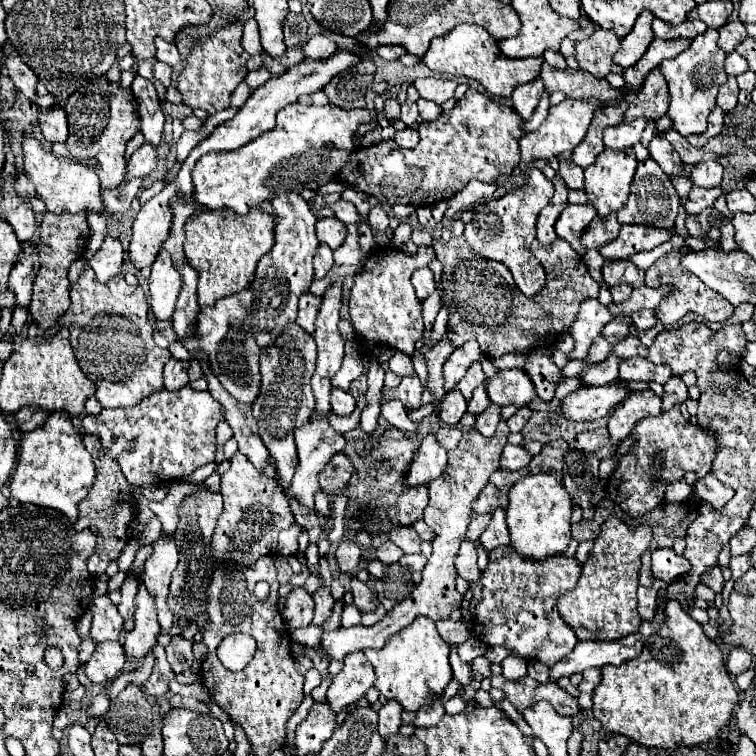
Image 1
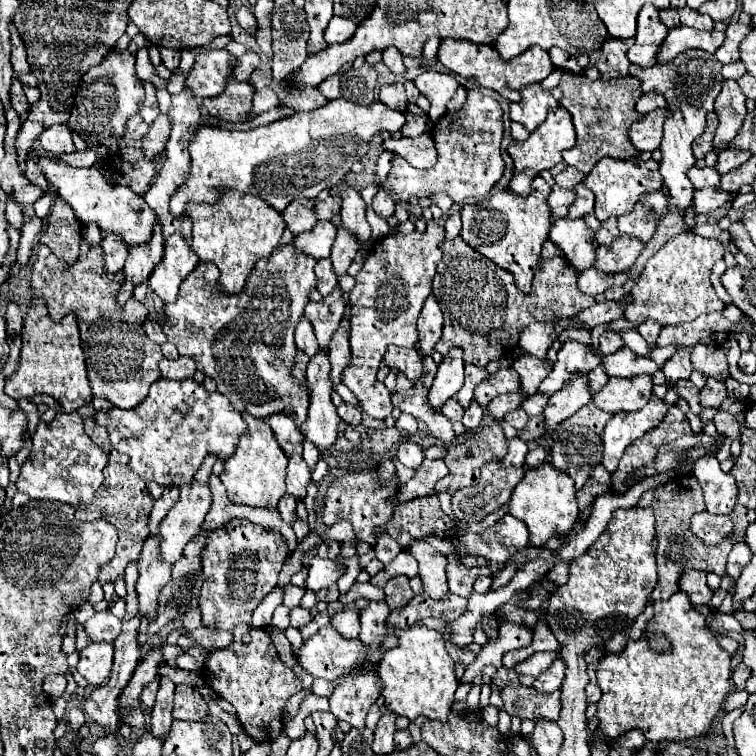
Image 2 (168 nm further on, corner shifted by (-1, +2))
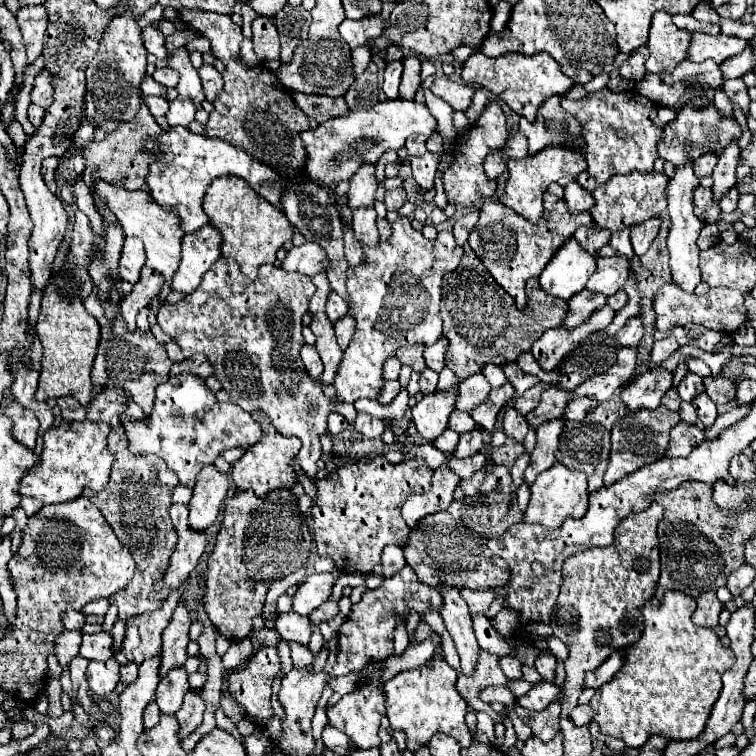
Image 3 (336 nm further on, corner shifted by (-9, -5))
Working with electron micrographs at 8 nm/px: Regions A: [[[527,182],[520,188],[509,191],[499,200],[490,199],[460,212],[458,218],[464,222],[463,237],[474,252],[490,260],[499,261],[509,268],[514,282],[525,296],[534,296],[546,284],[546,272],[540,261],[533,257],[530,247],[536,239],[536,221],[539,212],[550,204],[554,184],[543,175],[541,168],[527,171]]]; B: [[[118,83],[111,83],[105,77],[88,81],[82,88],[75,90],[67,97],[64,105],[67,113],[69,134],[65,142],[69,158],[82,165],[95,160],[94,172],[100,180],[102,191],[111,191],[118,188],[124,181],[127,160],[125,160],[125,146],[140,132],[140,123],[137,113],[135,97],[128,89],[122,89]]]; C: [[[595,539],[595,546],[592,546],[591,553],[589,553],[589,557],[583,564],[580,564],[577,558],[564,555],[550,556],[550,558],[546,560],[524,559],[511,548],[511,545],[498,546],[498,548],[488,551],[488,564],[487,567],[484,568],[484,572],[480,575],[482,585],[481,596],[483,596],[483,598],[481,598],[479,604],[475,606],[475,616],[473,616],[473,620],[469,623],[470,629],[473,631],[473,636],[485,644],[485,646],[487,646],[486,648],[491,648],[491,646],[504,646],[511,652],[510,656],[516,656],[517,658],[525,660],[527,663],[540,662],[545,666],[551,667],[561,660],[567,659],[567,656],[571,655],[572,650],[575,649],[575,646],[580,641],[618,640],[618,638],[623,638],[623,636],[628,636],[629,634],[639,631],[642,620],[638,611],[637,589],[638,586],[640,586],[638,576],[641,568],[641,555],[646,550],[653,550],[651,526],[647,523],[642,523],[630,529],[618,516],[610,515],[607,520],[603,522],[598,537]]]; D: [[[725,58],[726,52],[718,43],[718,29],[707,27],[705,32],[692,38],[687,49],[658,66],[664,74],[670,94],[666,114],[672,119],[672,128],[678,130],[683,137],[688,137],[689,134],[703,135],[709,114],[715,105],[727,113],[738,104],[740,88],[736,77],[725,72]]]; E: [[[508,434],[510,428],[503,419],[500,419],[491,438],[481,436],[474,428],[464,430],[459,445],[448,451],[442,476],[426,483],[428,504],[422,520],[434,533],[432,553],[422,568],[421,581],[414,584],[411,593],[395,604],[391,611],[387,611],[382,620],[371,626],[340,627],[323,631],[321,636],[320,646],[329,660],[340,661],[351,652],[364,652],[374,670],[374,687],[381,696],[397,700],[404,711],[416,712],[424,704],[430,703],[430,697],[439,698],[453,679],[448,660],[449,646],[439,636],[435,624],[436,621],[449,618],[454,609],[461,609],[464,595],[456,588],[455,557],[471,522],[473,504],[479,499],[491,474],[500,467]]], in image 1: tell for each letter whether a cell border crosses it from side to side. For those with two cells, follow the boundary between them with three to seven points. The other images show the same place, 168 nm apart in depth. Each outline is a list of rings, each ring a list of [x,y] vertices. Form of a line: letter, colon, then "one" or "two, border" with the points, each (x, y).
A: one
B: one
C: two, border (582, 564), (574, 587), (565, 591), (555, 601), (559, 615), (579, 641)
D: two, border (728, 75), (718, 88), (716, 104)
E: two, border (435, 621), (425, 615), (417, 615), (380, 648), (367, 648), (363, 651)

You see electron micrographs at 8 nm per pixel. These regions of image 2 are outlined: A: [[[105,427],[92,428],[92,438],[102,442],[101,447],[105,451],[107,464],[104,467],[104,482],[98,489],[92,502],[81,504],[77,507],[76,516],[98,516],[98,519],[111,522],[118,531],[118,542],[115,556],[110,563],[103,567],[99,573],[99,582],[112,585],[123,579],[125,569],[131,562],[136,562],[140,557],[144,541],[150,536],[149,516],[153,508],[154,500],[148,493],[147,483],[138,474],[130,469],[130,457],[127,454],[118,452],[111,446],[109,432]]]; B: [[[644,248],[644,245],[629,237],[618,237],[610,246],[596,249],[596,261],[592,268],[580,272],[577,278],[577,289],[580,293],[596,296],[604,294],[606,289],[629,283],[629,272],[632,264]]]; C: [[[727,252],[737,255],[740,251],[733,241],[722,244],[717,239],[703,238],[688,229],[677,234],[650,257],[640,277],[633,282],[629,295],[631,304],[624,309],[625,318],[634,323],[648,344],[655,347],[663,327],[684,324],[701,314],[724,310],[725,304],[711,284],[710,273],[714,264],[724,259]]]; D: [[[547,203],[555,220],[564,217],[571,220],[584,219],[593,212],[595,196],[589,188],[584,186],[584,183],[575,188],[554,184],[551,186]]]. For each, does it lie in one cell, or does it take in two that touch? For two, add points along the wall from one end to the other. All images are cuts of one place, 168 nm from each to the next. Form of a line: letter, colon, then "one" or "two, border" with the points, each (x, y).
A: one
B: two, border (592, 267), (604, 273), (623, 271), (626, 273)
C: two, border (636, 326), (642, 321), (651, 318), (662, 327)
D: two, border (575, 188), (574, 201), (564, 214), (565, 216)

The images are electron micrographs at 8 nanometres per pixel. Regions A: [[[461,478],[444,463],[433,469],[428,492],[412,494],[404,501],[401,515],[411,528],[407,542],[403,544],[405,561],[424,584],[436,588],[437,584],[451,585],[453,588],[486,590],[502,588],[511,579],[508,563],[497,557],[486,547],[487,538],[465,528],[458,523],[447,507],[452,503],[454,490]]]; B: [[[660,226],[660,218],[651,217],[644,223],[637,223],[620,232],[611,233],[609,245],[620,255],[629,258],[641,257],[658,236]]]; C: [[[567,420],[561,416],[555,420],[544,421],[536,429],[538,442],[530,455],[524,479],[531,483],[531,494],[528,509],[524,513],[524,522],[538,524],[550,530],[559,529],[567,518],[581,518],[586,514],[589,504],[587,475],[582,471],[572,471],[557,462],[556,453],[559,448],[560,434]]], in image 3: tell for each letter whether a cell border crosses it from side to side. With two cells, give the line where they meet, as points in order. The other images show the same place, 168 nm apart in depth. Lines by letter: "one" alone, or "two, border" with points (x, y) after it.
A: two, border (446, 510), (432, 512), (411, 529)
B: two, border (629, 228), (629, 241), (636, 256)
C: two, border (556, 462), (544, 470), (532, 484)

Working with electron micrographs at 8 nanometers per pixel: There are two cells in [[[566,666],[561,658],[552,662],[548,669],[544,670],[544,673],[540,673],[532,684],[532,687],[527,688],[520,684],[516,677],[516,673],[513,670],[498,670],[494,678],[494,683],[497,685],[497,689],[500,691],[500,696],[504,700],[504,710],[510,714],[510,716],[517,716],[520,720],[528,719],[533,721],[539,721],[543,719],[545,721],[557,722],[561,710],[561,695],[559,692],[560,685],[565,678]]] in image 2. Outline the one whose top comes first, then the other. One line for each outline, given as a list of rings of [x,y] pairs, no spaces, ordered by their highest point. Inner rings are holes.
[[[556,659],[548,669],[544,670],[544,673],[540,673],[535,678],[532,688],[541,694],[549,694],[549,692],[559,690],[565,678],[565,670],[566,666],[562,659]]]
[[[498,670],[494,681],[504,700],[504,710],[520,720],[528,719],[557,722],[561,710],[559,690],[549,694],[537,693],[532,687],[520,684],[513,670]]]

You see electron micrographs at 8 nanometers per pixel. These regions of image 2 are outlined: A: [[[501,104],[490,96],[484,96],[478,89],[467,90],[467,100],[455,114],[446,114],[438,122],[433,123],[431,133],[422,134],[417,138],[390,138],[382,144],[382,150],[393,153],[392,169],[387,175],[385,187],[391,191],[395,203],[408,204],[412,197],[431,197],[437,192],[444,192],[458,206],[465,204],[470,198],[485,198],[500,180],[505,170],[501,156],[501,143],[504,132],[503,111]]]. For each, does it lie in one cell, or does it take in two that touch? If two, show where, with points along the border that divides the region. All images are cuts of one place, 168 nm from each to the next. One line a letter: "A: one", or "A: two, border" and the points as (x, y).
A: two, border (431, 133), (436, 161), (429, 167), (416, 168), (397, 153), (393, 153)

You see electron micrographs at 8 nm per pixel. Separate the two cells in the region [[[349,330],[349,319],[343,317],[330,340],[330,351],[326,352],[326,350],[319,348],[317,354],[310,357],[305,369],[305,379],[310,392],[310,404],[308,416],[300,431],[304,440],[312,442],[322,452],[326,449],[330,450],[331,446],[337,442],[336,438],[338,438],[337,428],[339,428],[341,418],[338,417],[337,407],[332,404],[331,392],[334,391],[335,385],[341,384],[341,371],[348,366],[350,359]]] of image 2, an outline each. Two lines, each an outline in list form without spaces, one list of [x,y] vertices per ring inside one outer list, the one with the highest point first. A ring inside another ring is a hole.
[[[346,317],[342,318],[340,325],[336,328],[334,336],[330,340],[329,359],[331,362],[331,380],[333,384],[341,384],[341,371],[348,366],[350,359],[349,350],[350,322]]]
[[[319,348],[317,354],[310,357],[305,379],[310,392],[310,404],[308,416],[300,429],[301,434],[304,440],[312,442],[320,451],[330,450],[337,442],[341,418],[331,400],[335,384],[331,380],[329,352]]]

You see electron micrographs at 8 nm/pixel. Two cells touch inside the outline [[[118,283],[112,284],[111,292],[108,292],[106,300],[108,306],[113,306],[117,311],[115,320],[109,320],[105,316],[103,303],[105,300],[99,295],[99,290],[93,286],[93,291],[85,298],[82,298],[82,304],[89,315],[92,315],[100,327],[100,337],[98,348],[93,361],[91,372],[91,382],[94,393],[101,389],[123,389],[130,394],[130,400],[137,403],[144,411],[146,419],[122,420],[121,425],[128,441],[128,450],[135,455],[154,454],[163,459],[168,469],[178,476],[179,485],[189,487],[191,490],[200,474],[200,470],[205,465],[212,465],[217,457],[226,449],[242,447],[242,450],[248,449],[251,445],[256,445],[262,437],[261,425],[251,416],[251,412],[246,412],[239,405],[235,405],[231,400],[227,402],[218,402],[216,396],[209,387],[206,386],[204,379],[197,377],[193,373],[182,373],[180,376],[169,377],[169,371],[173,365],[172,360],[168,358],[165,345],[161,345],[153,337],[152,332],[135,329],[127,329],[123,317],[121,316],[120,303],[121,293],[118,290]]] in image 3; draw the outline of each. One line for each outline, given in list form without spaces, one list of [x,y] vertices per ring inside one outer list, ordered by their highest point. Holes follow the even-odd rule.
[[[118,283],[112,284],[111,292],[108,292],[106,300],[108,306],[113,306],[117,311],[115,320],[109,320],[105,316],[103,303],[105,300],[99,295],[99,290],[93,286],[93,291],[85,298],[82,298],[82,304],[89,315],[92,315],[100,327],[100,337],[98,348],[93,361],[91,372],[91,382],[94,393],[100,392],[101,389],[123,389],[130,394],[130,400],[137,403],[144,411],[145,417],[152,414],[155,403],[156,387],[165,383],[169,379],[169,371],[173,365],[172,360],[168,358],[165,345],[161,345],[153,337],[152,332],[135,329],[127,329],[123,317],[121,316],[120,303],[121,293],[118,290]]]
[[[193,373],[169,377],[156,387],[152,414],[142,421],[122,420],[128,450],[135,455],[154,454],[178,476],[179,485],[191,490],[205,465],[212,465],[226,449],[256,445],[262,437],[261,425],[231,400],[218,402],[204,379]]]

